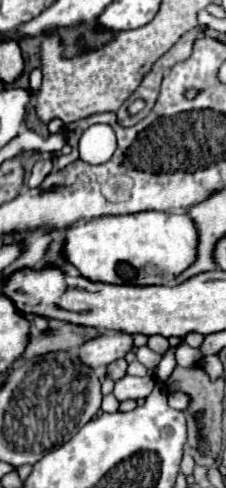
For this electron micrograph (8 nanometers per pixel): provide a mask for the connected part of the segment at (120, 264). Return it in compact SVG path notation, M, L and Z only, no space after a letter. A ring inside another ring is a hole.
M139 212L127 216L99 216L67 228L61 254L67 264L75 266L81 276L93 282L133 286L171 284L171 280L195 260L195 226L191 226L187 214ZM163 272L167 278L159 282Z

